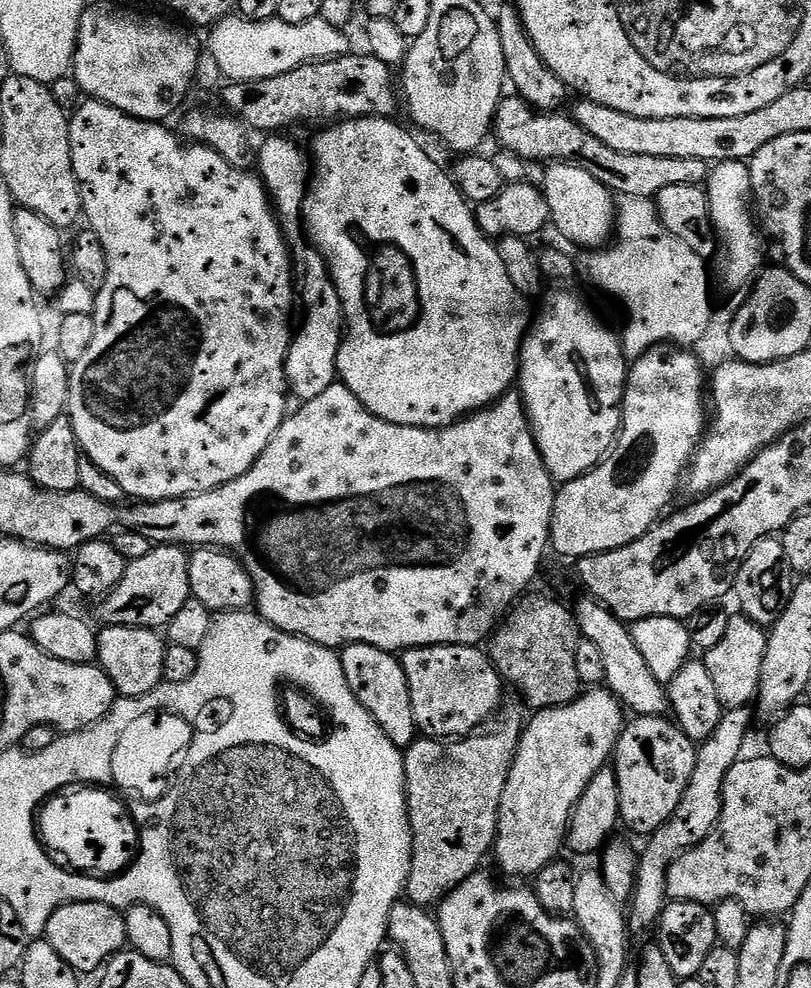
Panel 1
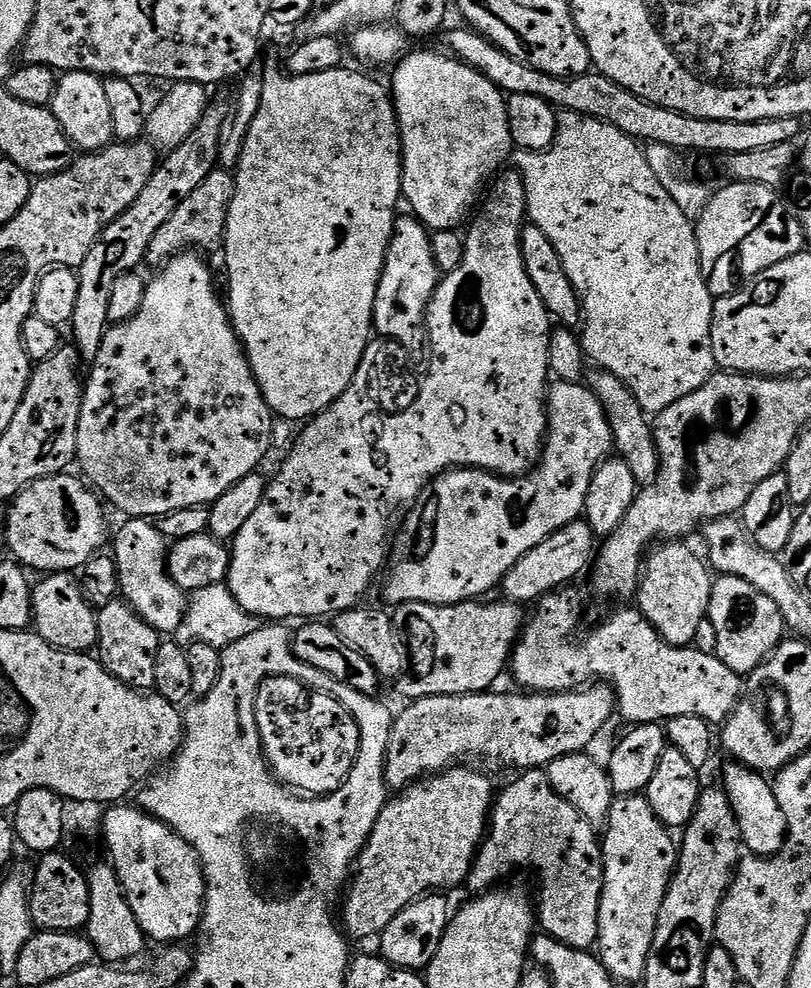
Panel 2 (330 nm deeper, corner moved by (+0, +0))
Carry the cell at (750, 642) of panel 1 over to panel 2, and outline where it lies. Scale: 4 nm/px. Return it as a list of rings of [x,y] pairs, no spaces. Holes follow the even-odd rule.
[[[720,576],[713,583],[707,619],[718,633],[715,656],[742,678],[764,663],[786,636],[784,619],[775,602],[737,576]]]

